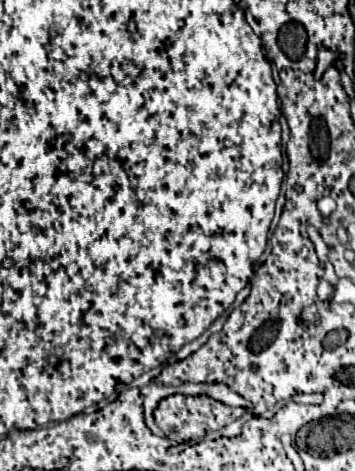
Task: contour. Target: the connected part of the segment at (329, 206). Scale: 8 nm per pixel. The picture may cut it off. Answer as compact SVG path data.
M325 196L317 202L317 207L323 216L323 220L325 223L328 223L328 218L330 214L336 208L336 202L329 196Z

